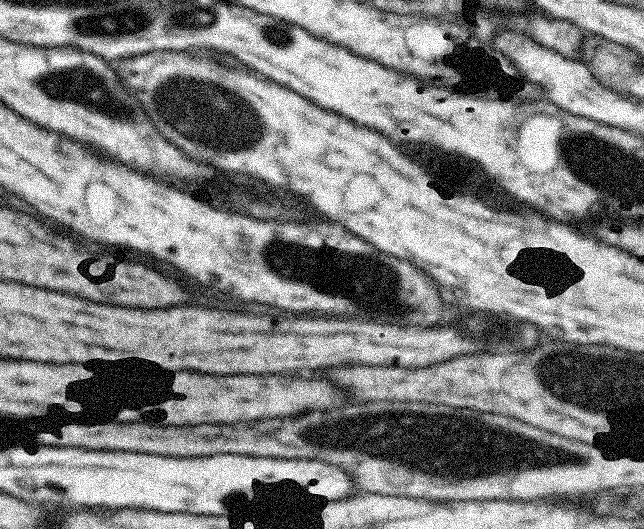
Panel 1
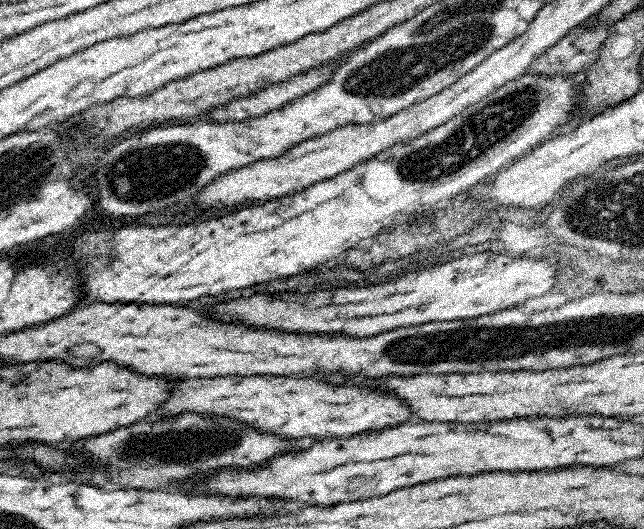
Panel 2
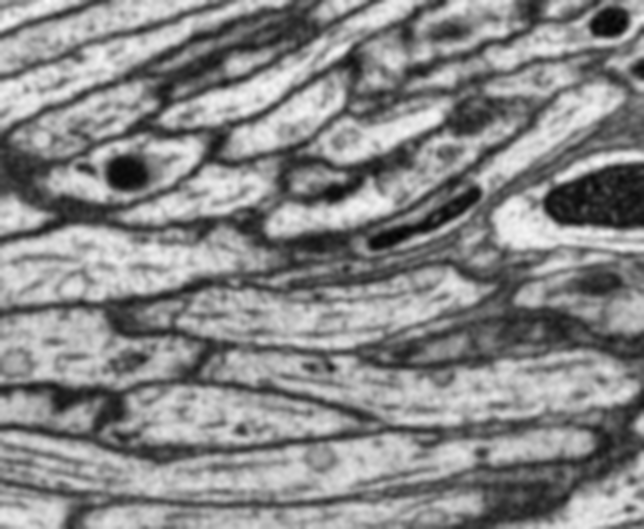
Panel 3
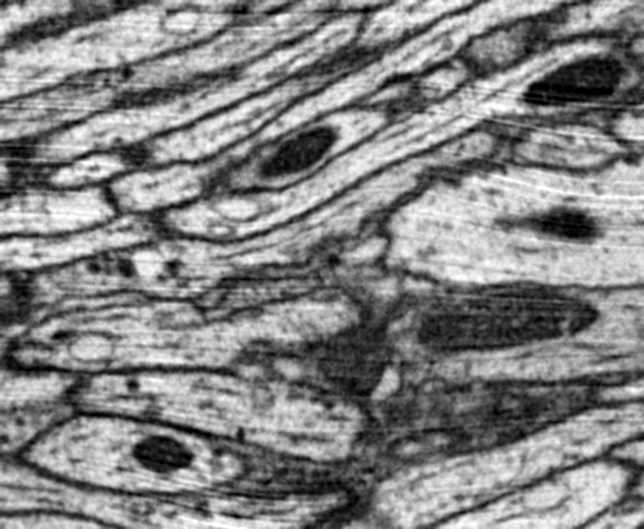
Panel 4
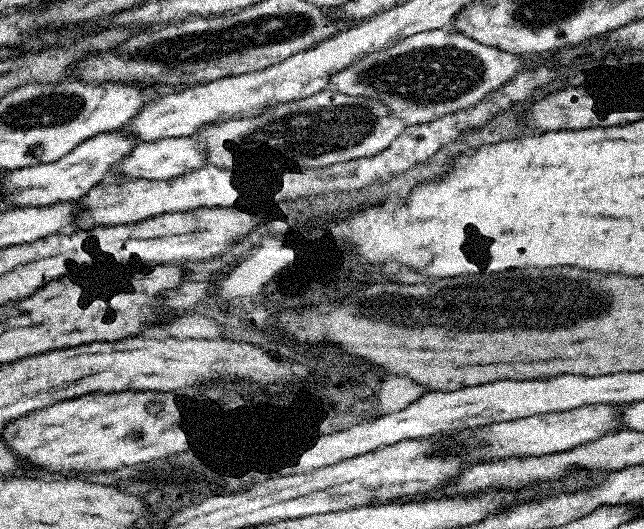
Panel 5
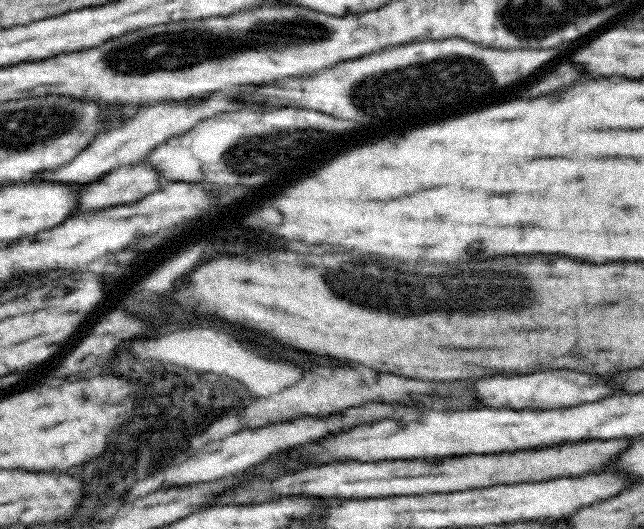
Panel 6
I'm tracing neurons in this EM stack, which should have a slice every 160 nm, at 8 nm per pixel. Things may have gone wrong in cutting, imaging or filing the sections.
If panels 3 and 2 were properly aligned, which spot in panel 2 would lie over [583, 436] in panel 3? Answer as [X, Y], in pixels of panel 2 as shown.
[574, 437]

